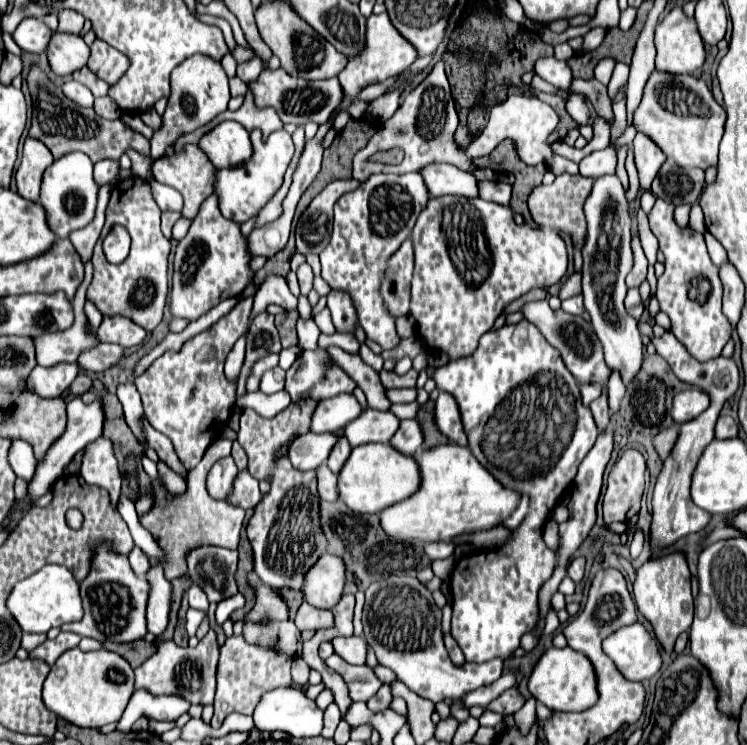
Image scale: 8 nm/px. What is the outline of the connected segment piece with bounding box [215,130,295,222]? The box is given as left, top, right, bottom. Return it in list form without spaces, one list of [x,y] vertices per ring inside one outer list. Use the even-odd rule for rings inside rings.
[[[253,130],[251,142],[253,142],[253,158],[249,162],[245,162],[243,166],[237,166],[237,168],[217,170],[215,194],[219,196],[219,208],[225,218],[235,220],[235,222],[247,222],[251,216],[255,216],[267,204],[267,200],[283,184],[283,176],[295,154],[291,134],[287,134],[285,130],[271,132],[267,138],[259,130]]]

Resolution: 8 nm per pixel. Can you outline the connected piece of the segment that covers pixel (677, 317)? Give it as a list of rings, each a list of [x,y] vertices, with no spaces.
[[[657,198],[649,212],[651,232],[659,240],[659,250],[665,254],[665,272],[657,280],[657,300],[661,310],[671,318],[671,332],[699,362],[717,358],[731,338],[731,324],[721,312],[723,284],[719,268],[711,262],[703,234],[691,226],[677,226],[673,220],[675,206]]]

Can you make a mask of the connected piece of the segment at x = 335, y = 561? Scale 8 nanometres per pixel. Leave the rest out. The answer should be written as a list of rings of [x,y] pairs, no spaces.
[[[323,554],[307,572],[303,594],[305,600],[317,608],[333,608],[343,596],[345,562],[339,556]]]

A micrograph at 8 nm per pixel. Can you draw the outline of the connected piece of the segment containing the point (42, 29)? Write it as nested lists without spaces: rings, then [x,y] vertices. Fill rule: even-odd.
[[[25,18],[13,32],[13,40],[19,44],[19,48],[35,54],[43,54],[49,46],[53,32],[47,28],[47,24],[41,18]]]

